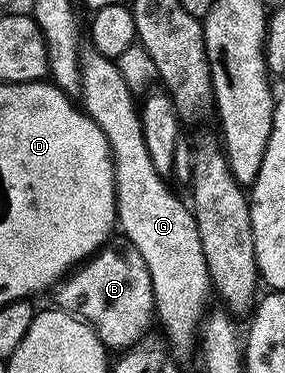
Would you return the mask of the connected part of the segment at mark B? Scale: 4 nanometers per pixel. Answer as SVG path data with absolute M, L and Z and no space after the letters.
M126 241L108 242L90 259L74 268L54 288L54 306L61 311L77 312L80 319L99 334L108 349L126 349L144 338L156 318L157 308L153 297L153 281L145 265L145 257Z

